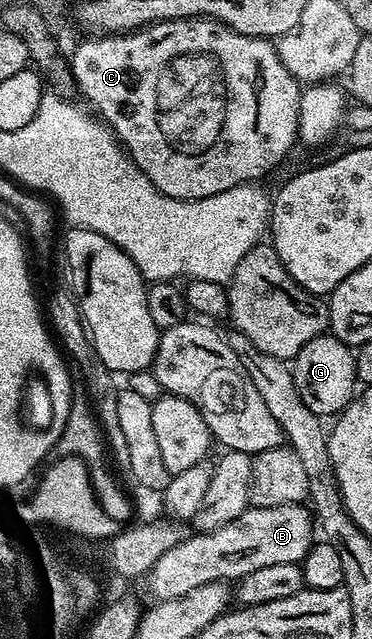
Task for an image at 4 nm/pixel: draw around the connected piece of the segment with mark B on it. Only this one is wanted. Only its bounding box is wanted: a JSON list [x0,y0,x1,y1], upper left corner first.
[146,504,313,602]

